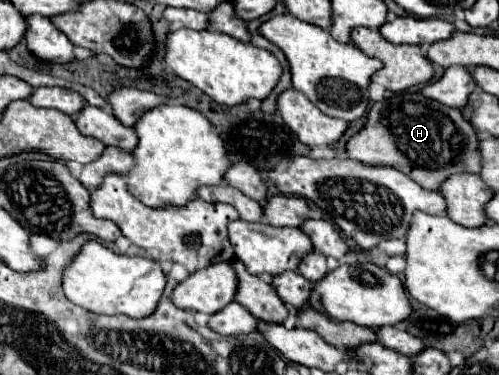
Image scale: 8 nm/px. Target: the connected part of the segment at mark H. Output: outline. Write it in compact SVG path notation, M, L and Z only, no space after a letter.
M398 93L392 99L384 99L372 105L370 117L366 127L348 141L348 157L362 161L366 165L386 165L394 167L408 177L412 177L416 183L420 183L424 189L438 191L440 185L454 173L480 173L482 159L478 151L480 139L474 131L472 123L464 117L460 109L452 109L446 105L440 105L422 93Z

